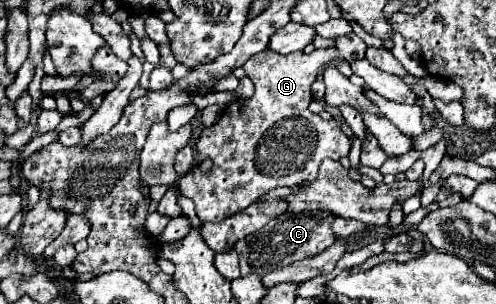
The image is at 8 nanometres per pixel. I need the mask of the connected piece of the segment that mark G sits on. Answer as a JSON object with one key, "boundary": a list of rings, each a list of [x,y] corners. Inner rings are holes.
{"boundary":[[[263,50],[245,62],[243,70],[255,84],[255,94],[249,100],[237,100],[237,106],[227,106],[215,126],[203,128],[195,146],[195,166],[177,180],[177,190],[195,202],[201,222],[221,222],[245,210],[273,188],[313,182],[325,158],[339,160],[349,156],[351,138],[339,124],[325,122],[307,110],[311,102],[309,88],[319,70],[333,60],[333,52],[315,50],[311,54],[295,52],[281,56]],[[207,158],[213,166],[209,172],[201,172],[199,162]]]}

